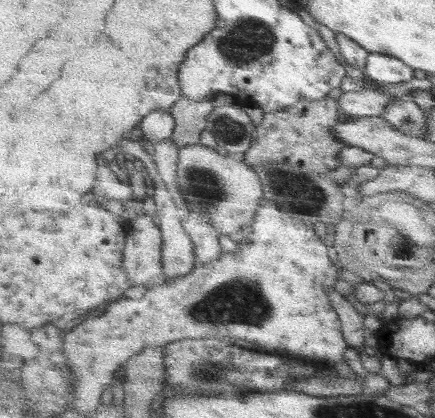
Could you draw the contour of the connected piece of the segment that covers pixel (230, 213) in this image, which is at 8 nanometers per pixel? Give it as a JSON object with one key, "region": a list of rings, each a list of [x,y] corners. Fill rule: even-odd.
{"region":[[[201,144],[181,149],[179,183],[183,197],[187,197],[190,214],[203,213],[215,223],[222,234],[247,233],[260,212],[265,197],[264,182],[253,166],[244,161],[224,156],[216,147]]]}

